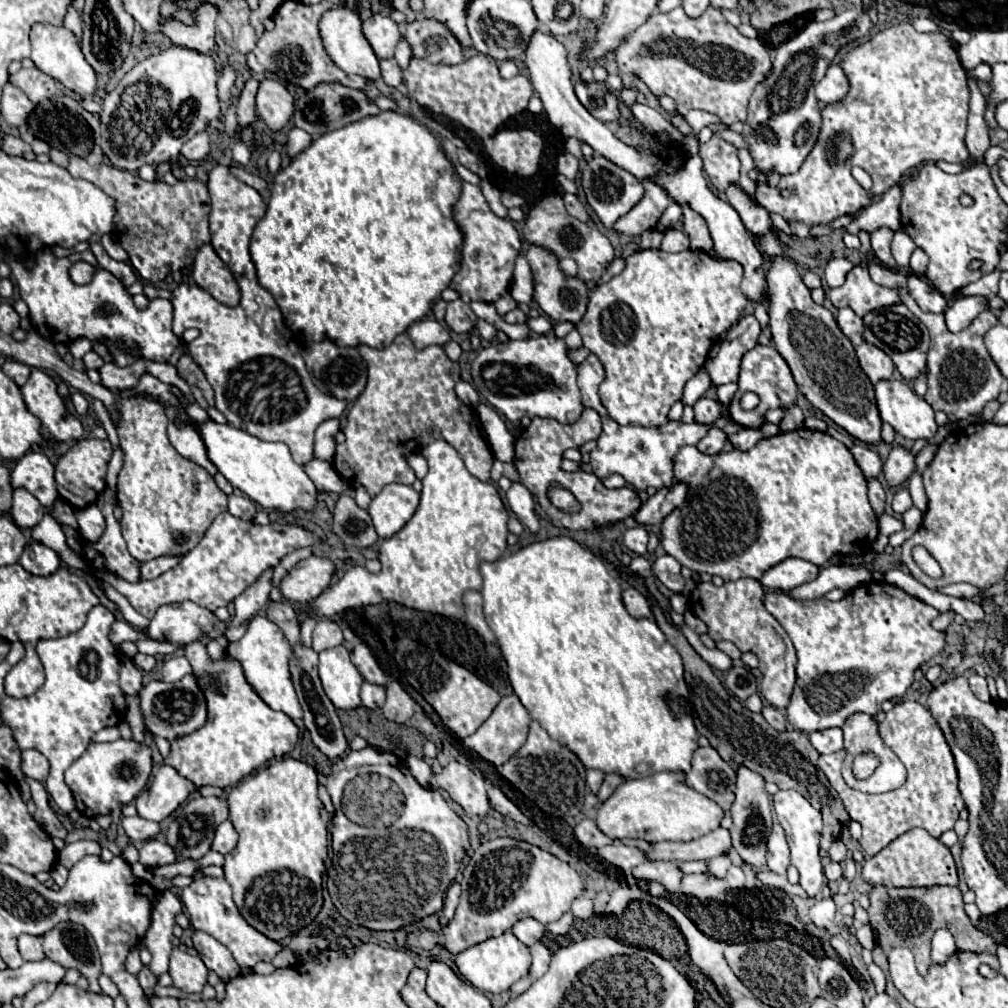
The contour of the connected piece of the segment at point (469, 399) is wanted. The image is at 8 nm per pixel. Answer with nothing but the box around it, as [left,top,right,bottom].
[456,381,480,407]

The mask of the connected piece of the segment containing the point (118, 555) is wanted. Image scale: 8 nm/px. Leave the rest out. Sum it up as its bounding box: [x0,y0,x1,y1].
[82,489,138,583]

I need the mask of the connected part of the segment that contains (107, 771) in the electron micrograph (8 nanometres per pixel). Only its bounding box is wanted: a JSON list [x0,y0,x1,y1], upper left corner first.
[64,739,152,819]

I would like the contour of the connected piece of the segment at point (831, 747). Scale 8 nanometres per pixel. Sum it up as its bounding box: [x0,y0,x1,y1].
[810,729,842,753]

